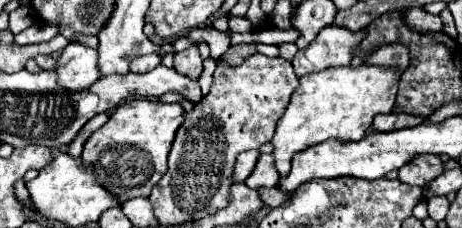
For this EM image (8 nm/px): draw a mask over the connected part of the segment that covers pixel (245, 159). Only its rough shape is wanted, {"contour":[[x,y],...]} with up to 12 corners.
{"contour":[[259,151],[237,155],[233,183],[243,183],[257,163]]}

